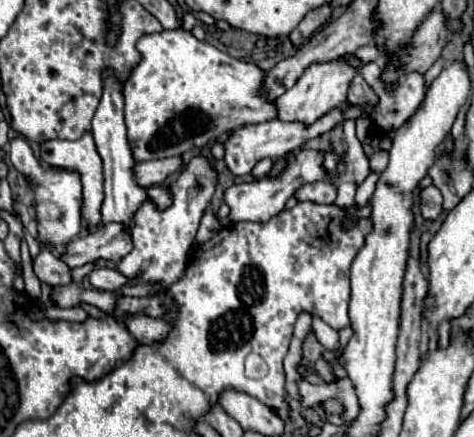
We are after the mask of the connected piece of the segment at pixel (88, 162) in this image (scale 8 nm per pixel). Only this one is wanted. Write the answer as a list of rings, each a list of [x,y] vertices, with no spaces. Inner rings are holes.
[[[83,134],[79,140],[47,140],[41,144],[41,160],[55,168],[67,168],[77,170],[83,180],[83,222],[87,228],[83,228],[81,234],[95,232],[99,228],[99,204],[103,202],[103,164],[99,160],[99,154],[95,150],[95,142],[91,134]]]

